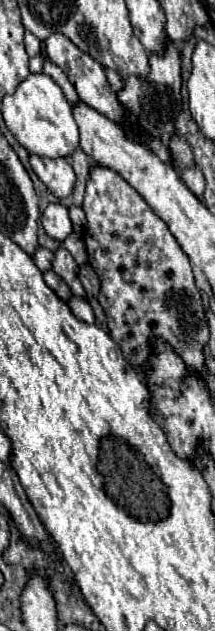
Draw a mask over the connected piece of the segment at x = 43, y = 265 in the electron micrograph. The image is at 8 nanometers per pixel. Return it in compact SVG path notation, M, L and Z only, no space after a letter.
M36 250L36 252L34 252L34 256L32 256L32 260L34 260L34 264L38 266L38 270L46 272L46 270L50 270L52 252L50 252L50 250Z

